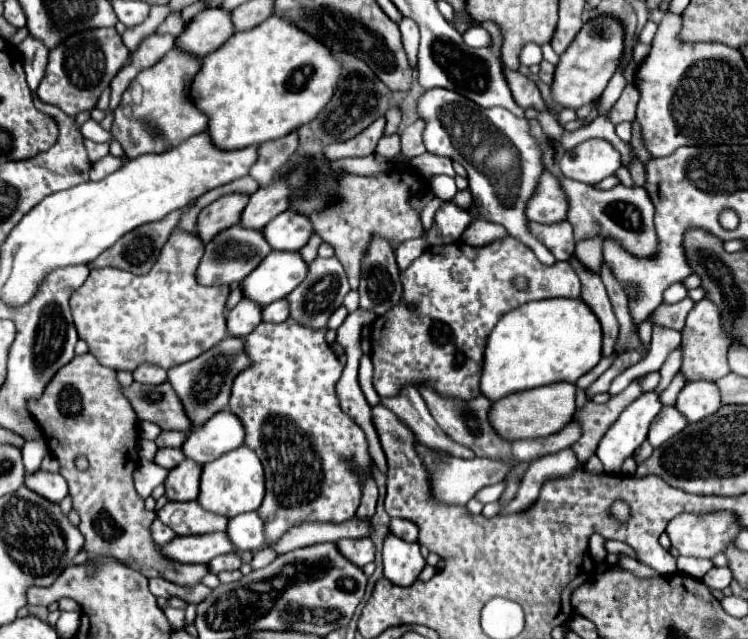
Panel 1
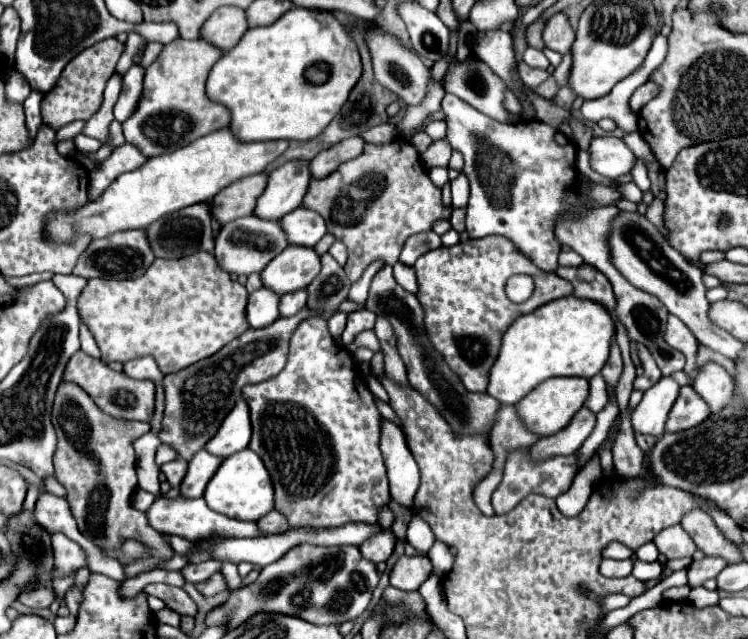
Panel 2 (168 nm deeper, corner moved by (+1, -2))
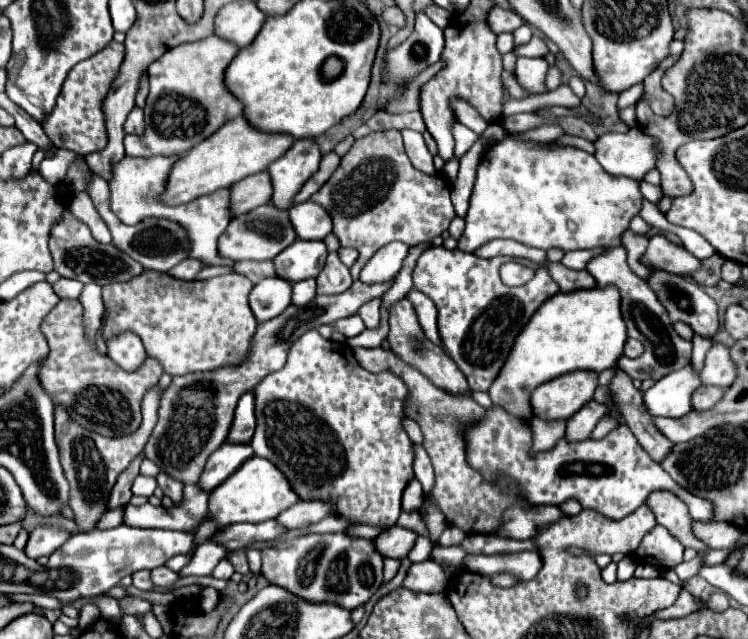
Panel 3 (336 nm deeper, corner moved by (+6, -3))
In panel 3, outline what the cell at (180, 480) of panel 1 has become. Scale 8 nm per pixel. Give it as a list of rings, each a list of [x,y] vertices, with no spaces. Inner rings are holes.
[[[224,443],[216,453],[212,453],[212,457],[208,457],[204,477],[200,479],[200,489],[206,493],[214,491],[250,457],[254,457],[250,443]]]

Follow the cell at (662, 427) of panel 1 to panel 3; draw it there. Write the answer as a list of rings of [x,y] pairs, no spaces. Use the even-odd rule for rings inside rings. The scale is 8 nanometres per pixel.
[[[714,385],[700,387],[694,397],[694,411],[712,409],[712,405],[716,405],[716,401],[720,401],[726,391],[728,391],[726,387],[714,387]]]

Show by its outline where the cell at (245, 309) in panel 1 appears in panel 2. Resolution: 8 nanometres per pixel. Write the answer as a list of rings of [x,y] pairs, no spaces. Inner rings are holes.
[[[259,288],[253,294],[249,294],[249,302],[247,302],[247,324],[251,328],[265,328],[269,324],[273,324],[279,316],[277,316],[277,294],[273,294],[267,288]]]

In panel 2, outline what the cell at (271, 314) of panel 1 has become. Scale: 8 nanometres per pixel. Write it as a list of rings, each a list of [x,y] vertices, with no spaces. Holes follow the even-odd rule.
[[[297,290],[291,294],[281,296],[279,302],[279,316],[295,316],[305,306],[305,290]]]

